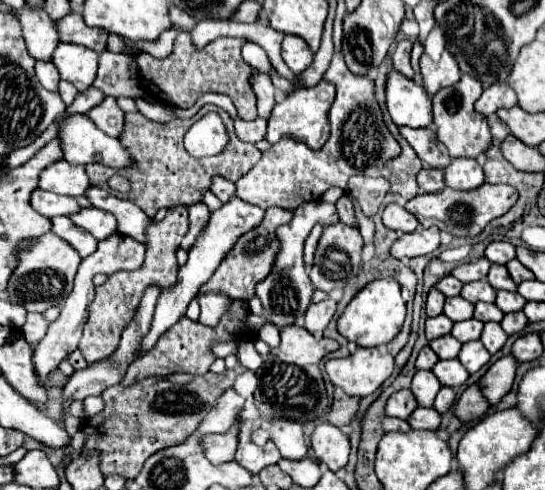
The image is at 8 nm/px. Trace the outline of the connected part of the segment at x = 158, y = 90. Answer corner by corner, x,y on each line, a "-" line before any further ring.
182,31
178,33
174,41
174,49
168,57
156,59
150,53
138,55
138,67
140,67
140,85
144,91
154,97
160,103
172,105
172,107
192,107
196,99
204,93
222,93
228,95
242,119
256,119
256,95
252,89
252,75
256,73
254,67
244,63
240,49
246,43
246,39
240,37
220,37
212,43
208,43
204,49
196,49
190,41
190,33

